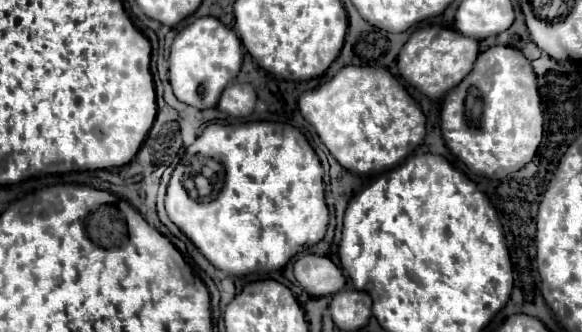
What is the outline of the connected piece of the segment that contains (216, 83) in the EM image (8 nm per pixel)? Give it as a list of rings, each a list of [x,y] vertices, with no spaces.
[[[213,16],[197,18],[193,24],[183,28],[171,44],[169,82],[173,86],[175,96],[181,102],[195,106],[199,110],[213,108],[223,88],[239,74],[241,62],[243,62],[243,52],[237,34]]]

